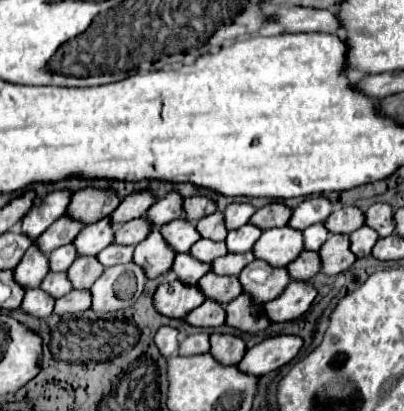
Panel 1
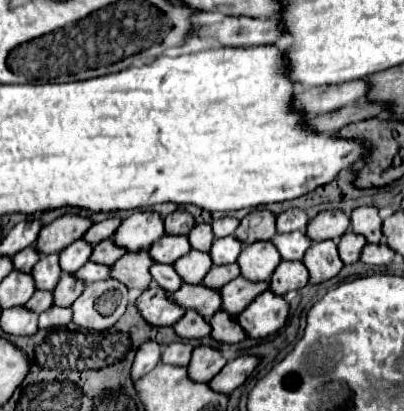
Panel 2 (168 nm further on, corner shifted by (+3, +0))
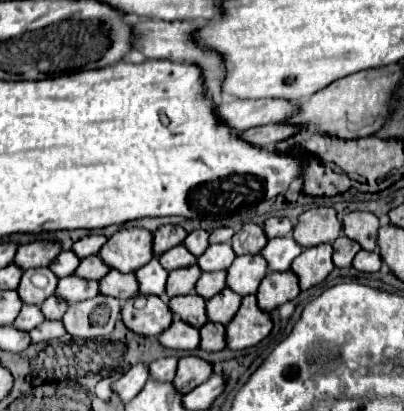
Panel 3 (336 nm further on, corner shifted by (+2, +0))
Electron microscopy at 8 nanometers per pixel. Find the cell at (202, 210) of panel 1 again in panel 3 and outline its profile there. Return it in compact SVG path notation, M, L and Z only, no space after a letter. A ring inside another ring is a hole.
M164 224L154 232L154 256L160 256L164 250L180 244L186 238L186 230L178 224Z

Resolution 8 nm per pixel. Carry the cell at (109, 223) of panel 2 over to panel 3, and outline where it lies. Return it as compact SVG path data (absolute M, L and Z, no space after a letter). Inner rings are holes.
M90 234L90 236L84 236L80 238L72 250L76 252L78 258L86 258L86 256L92 256L92 254L98 254L100 248L106 244L106 236L100 236L100 234Z

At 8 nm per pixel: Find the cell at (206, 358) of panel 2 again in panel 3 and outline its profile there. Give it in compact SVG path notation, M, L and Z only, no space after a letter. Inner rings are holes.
M184 356L178 362L178 372L174 378L174 386L182 392L188 394L192 392L196 386L200 386L210 374L212 374L212 364L206 362L204 358L198 356Z

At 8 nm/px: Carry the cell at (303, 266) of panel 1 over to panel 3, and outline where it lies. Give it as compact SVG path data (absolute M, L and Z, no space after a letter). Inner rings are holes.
M288 270L288 272L270 272L262 280L256 298L258 298L258 306L264 312L272 312L280 304L294 300L298 294L300 294L298 276L292 270Z

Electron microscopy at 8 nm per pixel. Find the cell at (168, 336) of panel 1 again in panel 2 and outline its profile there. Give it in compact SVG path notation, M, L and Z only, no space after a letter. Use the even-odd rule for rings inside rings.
M145 342L133 360L131 366L131 380L137 382L139 378L143 378L147 372L151 372L161 360L161 346L157 342Z

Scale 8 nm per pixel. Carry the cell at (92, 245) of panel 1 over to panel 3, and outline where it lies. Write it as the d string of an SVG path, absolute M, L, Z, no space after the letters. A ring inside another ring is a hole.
M64 250L60 252L60 256L50 264L50 270L56 272L58 278L64 278L68 274L74 274L74 270L78 268L80 264L80 258L72 252L72 250Z

